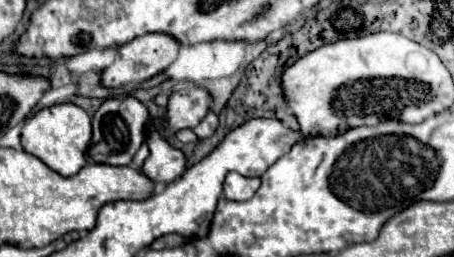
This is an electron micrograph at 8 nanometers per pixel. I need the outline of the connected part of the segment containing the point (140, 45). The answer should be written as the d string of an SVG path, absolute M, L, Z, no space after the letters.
M147 33L143 37L137 37L135 41L129 41L119 49L115 63L103 71L101 83L105 87L121 87L127 83L141 83L145 79L151 79L153 75L167 69L171 61L175 61L175 57L179 55L179 49L181 49L179 41L175 41L175 37L167 37L167 33Z

